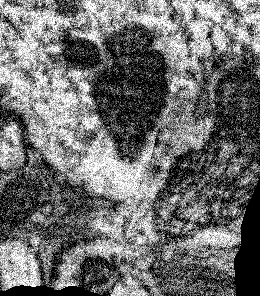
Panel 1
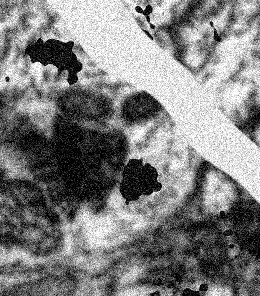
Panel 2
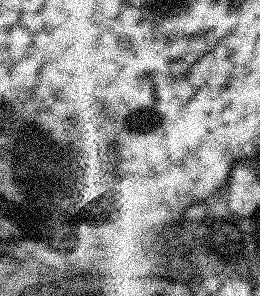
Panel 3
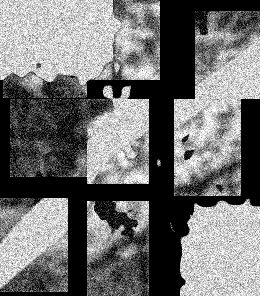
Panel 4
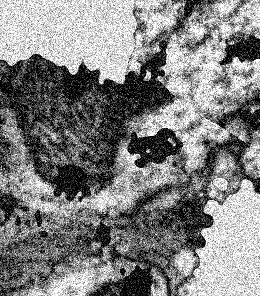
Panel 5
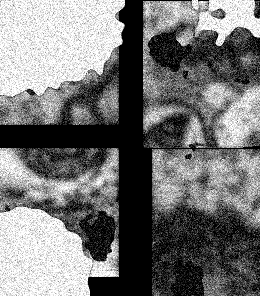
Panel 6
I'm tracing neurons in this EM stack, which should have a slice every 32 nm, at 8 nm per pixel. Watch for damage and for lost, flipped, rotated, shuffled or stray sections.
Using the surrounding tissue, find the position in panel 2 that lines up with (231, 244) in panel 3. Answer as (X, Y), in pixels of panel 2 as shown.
(212, 244)

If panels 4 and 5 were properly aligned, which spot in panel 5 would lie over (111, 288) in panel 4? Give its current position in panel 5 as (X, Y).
(153, 236)

